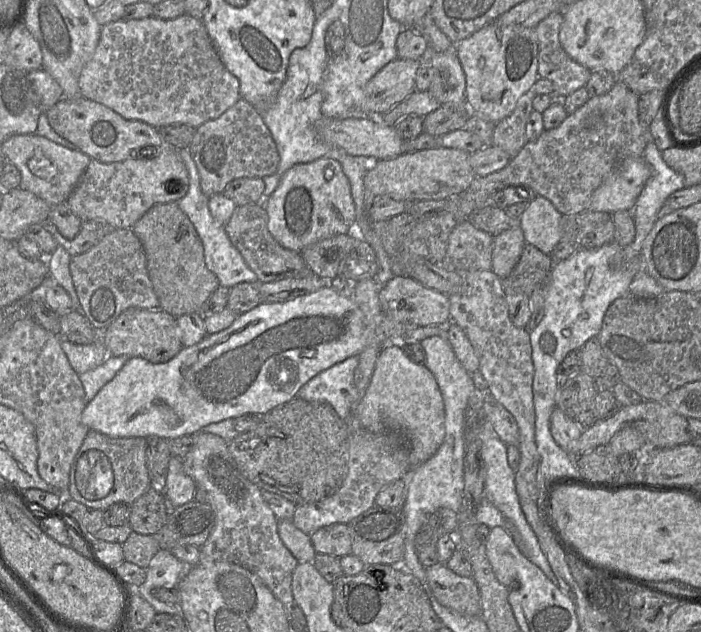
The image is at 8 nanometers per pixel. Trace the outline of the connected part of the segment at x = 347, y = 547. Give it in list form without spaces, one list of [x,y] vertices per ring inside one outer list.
[[[332,524],[322,527],[309,535],[314,550],[318,554],[343,557],[351,554],[352,541],[347,524]]]

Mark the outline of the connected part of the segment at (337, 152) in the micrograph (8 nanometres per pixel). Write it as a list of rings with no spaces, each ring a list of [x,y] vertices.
[[[329,146],[327,157],[335,159],[341,164],[351,185],[353,200],[360,211],[368,195],[364,187],[364,176],[379,160],[373,157],[353,156],[334,146]]]

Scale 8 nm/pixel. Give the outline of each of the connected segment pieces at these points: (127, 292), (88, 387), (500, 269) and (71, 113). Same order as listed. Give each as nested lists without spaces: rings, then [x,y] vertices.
[[[131,228],[115,229],[87,252],[72,256],[69,268],[83,312],[97,331],[104,331],[129,308],[160,309],[143,245]]]
[[[108,355],[103,364],[95,369],[79,374],[85,391],[85,397],[90,402],[100,389],[111,381],[131,357]]]
[[[519,225],[494,237],[491,271],[501,279],[508,278],[516,266],[526,244]]]
[[[63,96],[45,113],[50,126],[59,136],[99,162],[121,162],[131,158],[135,151],[143,150],[146,146],[154,146],[151,148],[157,150],[165,144],[157,128],[142,121],[127,120],[109,107],[83,96],[79,98]]]

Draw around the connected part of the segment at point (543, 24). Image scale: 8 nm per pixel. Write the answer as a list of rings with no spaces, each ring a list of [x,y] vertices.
[[[563,11],[549,14],[534,28],[538,44],[538,78],[552,82],[555,99],[562,98],[585,86],[591,71],[572,60],[562,48],[559,30]]]

